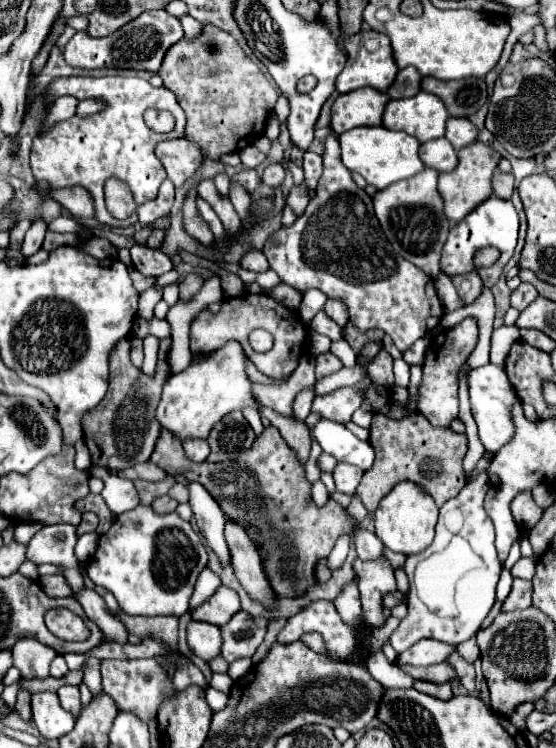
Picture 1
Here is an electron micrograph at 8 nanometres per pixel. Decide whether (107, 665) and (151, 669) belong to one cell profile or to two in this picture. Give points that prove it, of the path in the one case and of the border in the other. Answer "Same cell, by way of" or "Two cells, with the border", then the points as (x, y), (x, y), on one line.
Same cell, by way of (118, 664)

